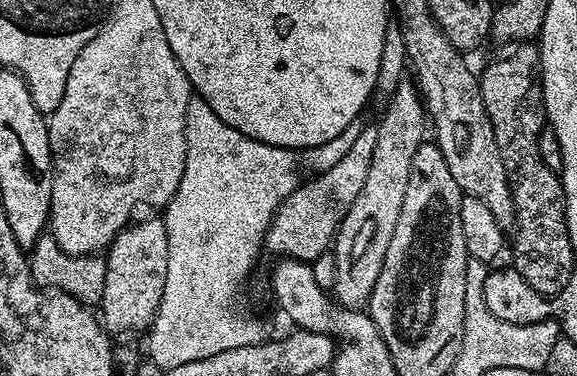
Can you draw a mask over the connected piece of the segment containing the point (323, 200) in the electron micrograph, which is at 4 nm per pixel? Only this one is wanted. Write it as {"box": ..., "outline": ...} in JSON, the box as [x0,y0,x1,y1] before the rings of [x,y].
{"box":[265,125,377,263],"outline":[[[364,125],[361,134],[357,137],[357,142],[353,144],[353,149],[333,165],[333,169],[325,169],[323,172],[316,174],[315,179],[300,182],[299,186],[279,204],[279,210],[271,219],[271,224],[267,230],[265,240],[266,250],[272,251],[275,257],[286,257],[289,259],[300,259],[302,263],[311,263],[317,257],[328,254],[332,246],[335,232],[339,230],[339,223],[345,217],[349,205],[357,201],[357,193],[361,193],[362,187],[365,186],[365,177],[369,174],[369,165],[373,161],[373,149],[377,145],[377,126]]]}

